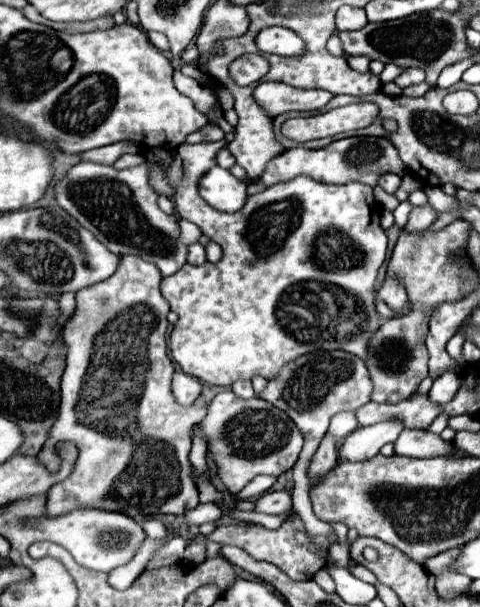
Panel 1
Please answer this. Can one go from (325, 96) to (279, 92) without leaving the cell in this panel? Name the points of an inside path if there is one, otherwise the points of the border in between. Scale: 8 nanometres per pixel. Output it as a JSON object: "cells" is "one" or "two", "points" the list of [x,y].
{"cells":"one","points":[[314,103]]}

